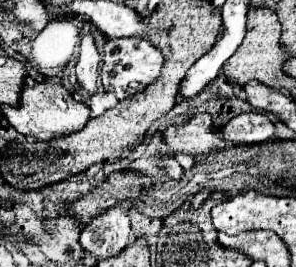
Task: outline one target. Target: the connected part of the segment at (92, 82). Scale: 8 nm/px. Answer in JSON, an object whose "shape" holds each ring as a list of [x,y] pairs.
{"shape":[[[84,29],[82,39],[80,39],[80,57],[78,57],[78,65],[76,65],[76,75],[78,75],[80,87],[86,89],[90,95],[96,93],[98,61],[100,61],[100,55],[96,51],[96,43],[94,43],[92,31]]]}

